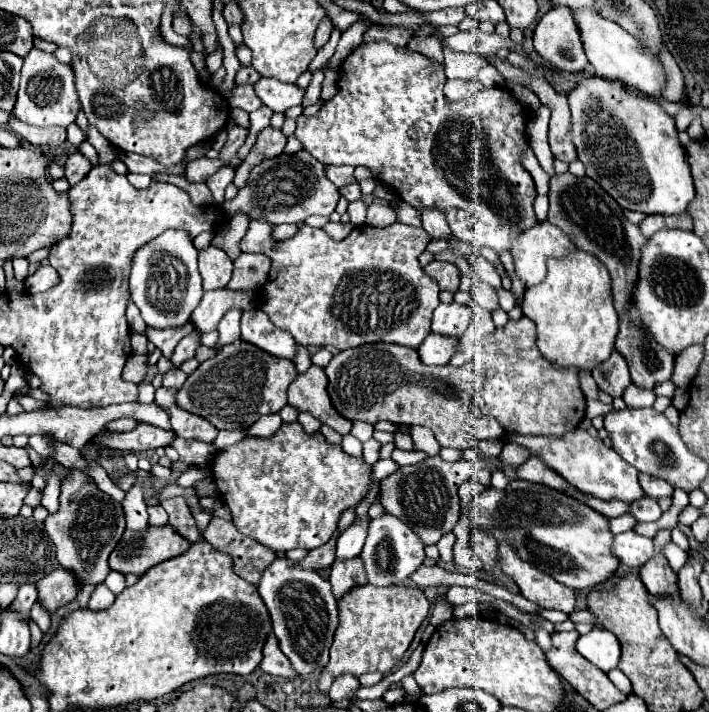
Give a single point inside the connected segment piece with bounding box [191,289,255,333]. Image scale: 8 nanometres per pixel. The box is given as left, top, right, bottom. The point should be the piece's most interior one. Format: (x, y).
(215, 304)

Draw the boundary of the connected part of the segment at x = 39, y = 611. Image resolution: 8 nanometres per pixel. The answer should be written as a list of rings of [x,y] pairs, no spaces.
[[[37,601],[37,603],[33,605],[33,609],[31,609],[31,619],[39,625],[39,629],[41,629],[43,633],[47,633],[47,631],[51,629],[51,619],[49,619],[47,611],[41,607],[39,601]]]

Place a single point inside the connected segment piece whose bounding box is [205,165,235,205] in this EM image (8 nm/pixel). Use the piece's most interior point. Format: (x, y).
(218, 182)

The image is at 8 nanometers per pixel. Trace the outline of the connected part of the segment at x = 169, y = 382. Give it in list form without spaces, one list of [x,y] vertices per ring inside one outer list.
[[[179,369],[177,371],[169,371],[169,373],[163,375],[163,385],[179,389],[185,383],[185,379],[187,379],[187,375],[183,371],[179,371]]]

